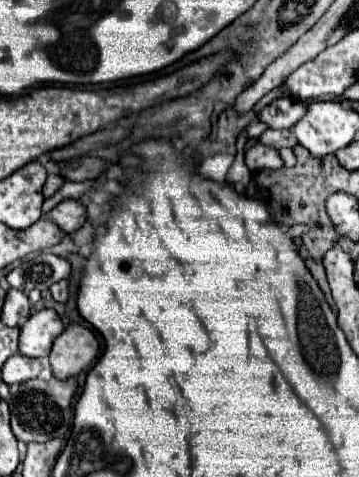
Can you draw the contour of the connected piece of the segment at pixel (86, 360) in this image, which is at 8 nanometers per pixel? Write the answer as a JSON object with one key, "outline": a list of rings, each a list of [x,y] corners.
{"outline":[[[69,324],[55,340],[53,350],[49,354],[49,362],[53,374],[59,380],[67,380],[83,370],[89,370],[95,364],[97,356],[99,356],[97,336],[81,324]]]}

